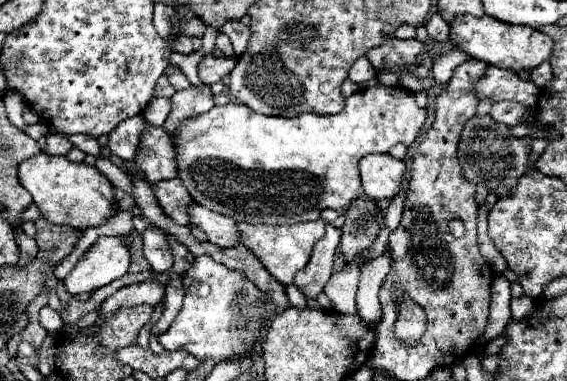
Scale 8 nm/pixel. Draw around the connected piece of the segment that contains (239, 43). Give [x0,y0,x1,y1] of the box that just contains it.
[221,21,251,55]

